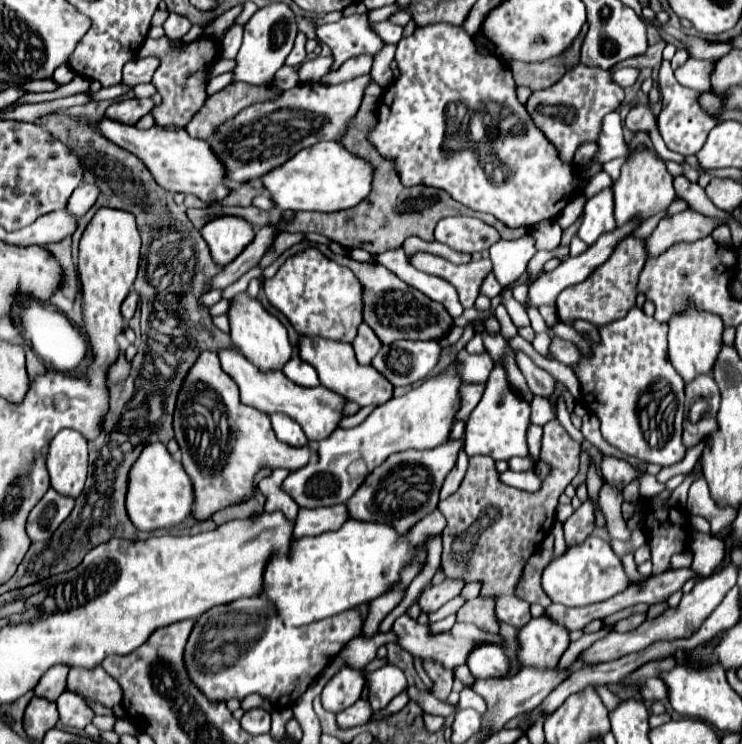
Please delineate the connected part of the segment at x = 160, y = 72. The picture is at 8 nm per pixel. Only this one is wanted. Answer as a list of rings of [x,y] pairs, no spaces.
[[[165,36],[159,40],[147,38],[143,42],[143,46],[139,48],[139,58],[161,56],[161,66],[157,68],[157,72],[153,76],[153,84],[157,86],[159,94],[163,96],[163,104],[155,106],[155,110],[153,110],[157,124],[187,126],[187,120],[193,118],[197,108],[201,108],[201,104],[207,98],[205,74],[207,74],[207,68],[213,64],[213,60],[217,60],[217,52],[219,52],[219,42],[213,38],[199,38],[197,42],[185,44],[181,48],[171,48],[169,38],[165,38]]]

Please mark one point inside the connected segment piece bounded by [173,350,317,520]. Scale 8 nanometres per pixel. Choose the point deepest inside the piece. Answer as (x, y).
(222, 471)

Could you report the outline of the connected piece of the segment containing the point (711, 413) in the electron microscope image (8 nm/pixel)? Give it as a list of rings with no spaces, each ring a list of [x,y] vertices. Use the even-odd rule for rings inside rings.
[[[699,374],[695,376],[689,384],[685,384],[685,420],[683,420],[683,440],[685,446],[697,446],[707,432],[713,432],[715,428],[715,416],[717,416],[717,408],[719,408],[719,392],[717,392],[717,384],[713,384],[713,376],[705,376]]]

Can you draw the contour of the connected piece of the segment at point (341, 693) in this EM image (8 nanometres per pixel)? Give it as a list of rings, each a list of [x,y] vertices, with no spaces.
[[[343,668],[341,672],[337,672],[327,686],[323,688],[321,700],[323,700],[323,708],[327,712],[339,714],[341,710],[349,708],[355,700],[361,698],[361,690],[363,690],[365,678],[361,676],[359,670],[349,670]]]

